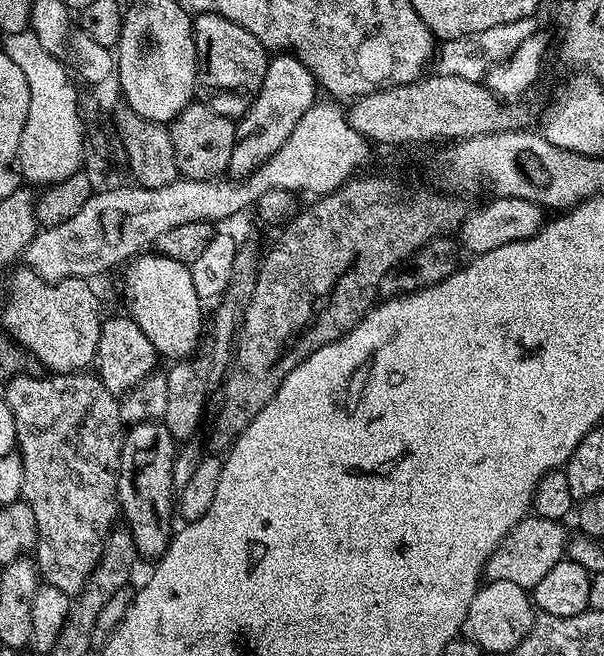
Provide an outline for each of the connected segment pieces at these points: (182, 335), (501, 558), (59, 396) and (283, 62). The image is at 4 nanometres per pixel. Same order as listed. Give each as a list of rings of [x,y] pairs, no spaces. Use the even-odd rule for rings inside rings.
[[[140,254],[123,269],[124,272],[124,300],[128,303],[127,315],[132,317],[138,326],[142,326],[142,334],[150,338],[154,350],[161,357],[169,356],[169,361],[179,362],[191,357],[196,343],[200,340],[200,331],[205,331],[206,314],[202,309],[202,302],[198,298],[198,290],[194,290],[194,278],[191,267],[185,261],[175,260],[163,254]]]
[[[529,514],[524,519],[519,520],[512,527],[508,537],[505,538],[494,550],[494,554],[486,562],[484,567],[484,576],[488,580],[501,580],[502,582],[515,582],[516,585],[522,586],[529,590],[536,588],[542,578],[546,578],[546,570],[550,570],[558,561],[565,559],[566,549],[568,546],[569,529],[564,529],[565,525],[559,520],[547,520],[535,514]]]
[[[87,371],[79,372],[58,372],[55,374],[44,374],[48,376],[38,376],[39,374],[23,374],[14,377],[3,385],[2,399],[10,406],[10,414],[14,414],[16,423],[16,448],[22,462],[22,499],[34,510],[34,522],[36,523],[36,546],[34,549],[34,559],[37,569],[42,577],[43,583],[50,586],[58,586],[69,598],[79,597],[84,590],[89,572],[100,562],[100,556],[106,547],[106,537],[109,535],[112,523],[116,516],[121,515],[120,501],[116,499],[116,467],[120,461],[120,451],[124,441],[126,425],[120,418],[120,401],[117,396],[102,383],[99,375],[91,374],[87,376]]]
[[[276,54],[269,59],[266,78],[262,78],[262,86],[254,98],[254,102],[246,110],[244,116],[239,117],[236,124],[236,141],[234,142],[234,154],[230,154],[230,166],[228,172],[233,177],[243,178],[266,158],[273,156],[290,138],[294,126],[310,110],[313,104],[317,103],[318,85],[316,77],[313,76],[307,65],[303,64],[294,54]]]

